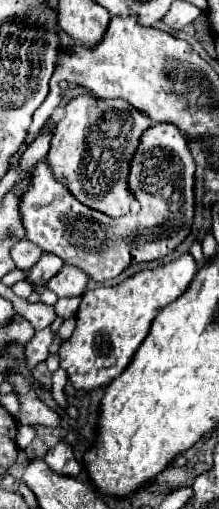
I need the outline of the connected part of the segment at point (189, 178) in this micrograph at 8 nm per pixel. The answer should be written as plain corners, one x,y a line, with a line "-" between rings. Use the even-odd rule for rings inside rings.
157,124
149,128
131,162
129,188
137,198
139,212
127,214
123,218
109,218
97,210
85,208
79,204
55,178
47,162
35,166
35,176
31,188
21,196
21,216
27,230
27,240
35,242
43,252
59,256
65,264
81,268
97,282
107,282
117,278
127,266
139,262
153,262
163,256
169,256
191,232
193,214
195,214
195,160
187,146
187,138
173,124

